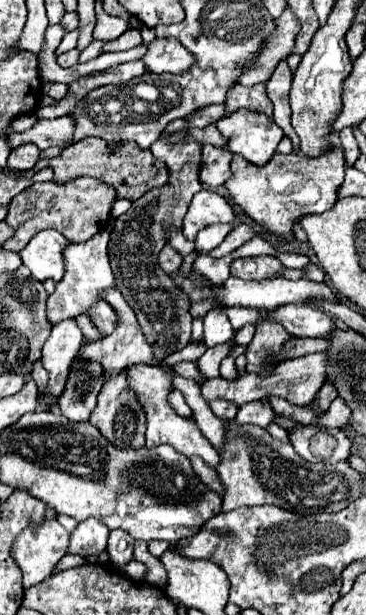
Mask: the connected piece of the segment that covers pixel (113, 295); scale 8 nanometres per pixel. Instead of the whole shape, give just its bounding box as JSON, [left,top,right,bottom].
[80,287,158,377]

